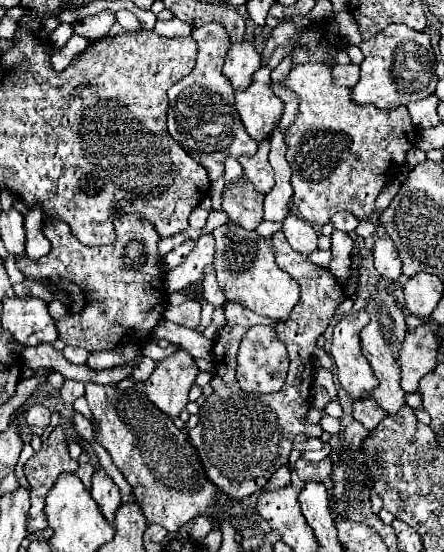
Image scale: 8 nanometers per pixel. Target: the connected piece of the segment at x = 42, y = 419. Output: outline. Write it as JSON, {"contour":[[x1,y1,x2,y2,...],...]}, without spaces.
{"contour":[[31,405,27,411,25,411,25,419,27,419,27,425,37,425,37,427,47,427,49,425,49,419,51,419,51,413,47,407,43,405]]}

